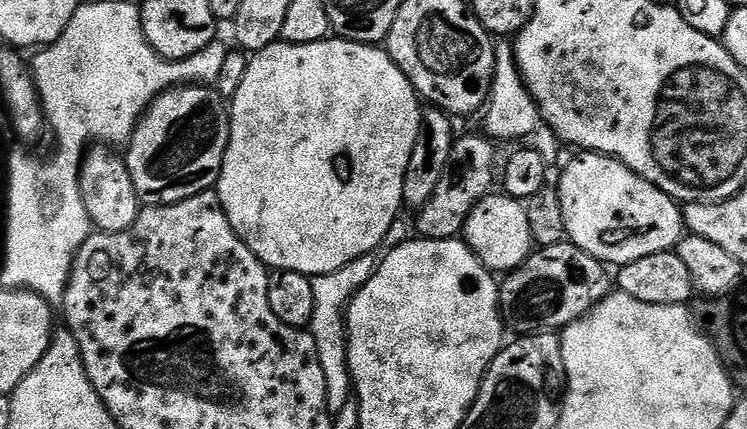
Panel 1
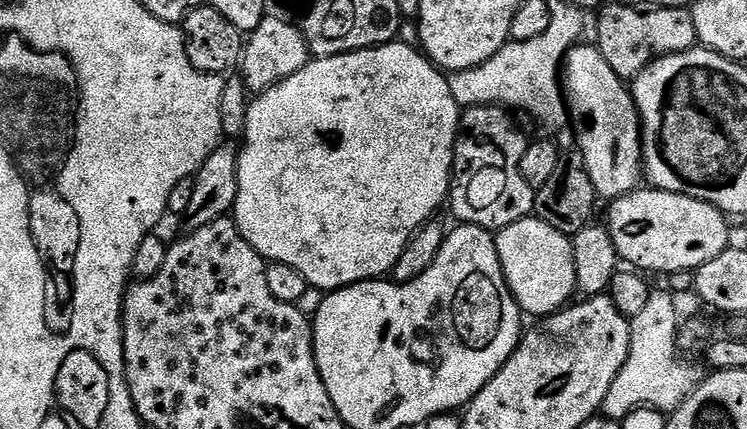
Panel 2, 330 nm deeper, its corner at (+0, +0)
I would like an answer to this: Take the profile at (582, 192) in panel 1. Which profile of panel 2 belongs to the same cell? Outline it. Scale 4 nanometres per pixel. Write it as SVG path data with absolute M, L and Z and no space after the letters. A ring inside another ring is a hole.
M651 186L641 187L635 192L628 192L617 200L611 201L606 219L606 227L614 238L616 253L621 261L641 273L661 272L692 272L701 268L710 258L718 258L730 246L728 240L729 217L710 202L702 202L698 198L690 198L686 194L677 192L662 192L659 188Z

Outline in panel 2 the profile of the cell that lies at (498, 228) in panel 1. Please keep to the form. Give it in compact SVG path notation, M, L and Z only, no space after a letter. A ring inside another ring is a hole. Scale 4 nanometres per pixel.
M531 215L499 229L495 238L504 277L521 313L529 312L532 318L551 316L577 295L574 250L566 234Z

